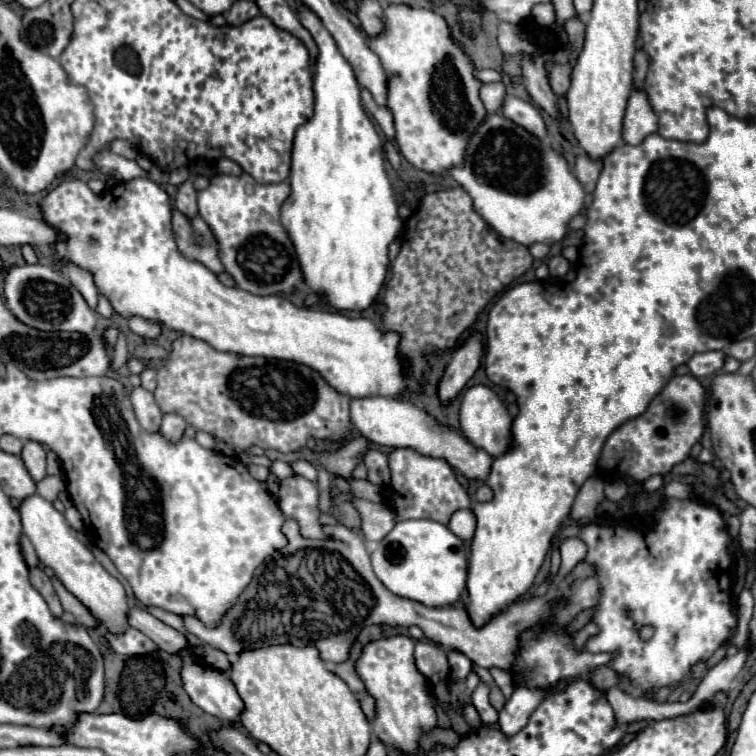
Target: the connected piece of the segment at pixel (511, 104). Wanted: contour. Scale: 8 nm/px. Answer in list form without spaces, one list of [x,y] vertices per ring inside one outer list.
[[[506,94],[504,102],[502,102],[502,114],[506,118],[510,118],[512,122],[516,122],[518,126],[526,128],[530,134],[534,134],[538,138],[546,136],[544,120],[542,120],[542,116],[538,114],[538,110],[532,104],[528,104],[528,102],[524,102],[524,100],[516,98],[516,96]]]

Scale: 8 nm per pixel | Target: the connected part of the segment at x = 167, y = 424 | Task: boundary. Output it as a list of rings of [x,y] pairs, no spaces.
[[[164,414],[160,432],[162,432],[168,440],[172,440],[172,442],[180,440],[180,438],[184,436],[184,430],[186,430],[186,420],[184,420],[182,416],[178,416],[178,414]]]

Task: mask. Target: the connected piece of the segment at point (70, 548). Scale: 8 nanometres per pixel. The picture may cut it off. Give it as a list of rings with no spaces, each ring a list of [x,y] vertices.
[[[34,494],[34,496],[28,496],[26,500],[22,500],[18,512],[20,512],[20,518],[22,518],[22,530],[30,538],[40,562],[54,570],[56,578],[74,596],[78,596],[78,600],[82,600],[82,604],[86,604],[86,608],[90,608],[94,618],[104,628],[108,628],[110,632],[124,632],[126,626],[128,626],[126,624],[128,602],[126,602],[126,594],[124,594],[122,584],[116,578],[112,578],[102,568],[102,564],[94,558],[94,554],[78,540],[76,530],[70,528],[70,524],[54,508],[54,504],[44,500],[42,496]]]

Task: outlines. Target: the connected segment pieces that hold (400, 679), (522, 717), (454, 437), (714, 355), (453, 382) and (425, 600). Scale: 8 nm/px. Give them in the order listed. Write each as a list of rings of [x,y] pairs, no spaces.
[[[392,636],[370,642],[362,650],[362,658],[356,668],[366,684],[366,690],[376,698],[378,714],[372,722],[374,736],[388,746],[414,752],[418,748],[418,738],[436,726],[430,688],[414,666],[414,640],[408,636]]]
[[[516,688],[514,694],[512,694],[512,698],[506,702],[504,710],[500,712],[500,718],[498,718],[500,732],[504,732],[506,736],[518,734],[526,726],[530,714],[542,702],[542,698],[544,698],[542,690]]]
[[[368,396],[368,398],[354,398],[352,400],[352,424],[354,428],[368,438],[370,442],[386,448],[410,448],[422,456],[446,460],[452,468],[460,470],[466,478],[480,478],[486,480],[492,464],[492,456],[482,452],[480,448],[472,446],[464,436],[458,432],[440,426],[430,414],[414,406],[410,400],[404,398],[386,398],[386,396]]]
[[[702,352],[702,354],[694,354],[688,362],[690,374],[700,378],[700,376],[710,376],[714,372],[718,372],[724,364],[724,352]]]
[[[472,334],[452,354],[452,362],[446,366],[444,376],[440,378],[440,384],[438,384],[438,398],[442,406],[452,404],[454,398],[462,392],[466,382],[478,370],[480,356],[482,356],[482,336],[480,334]]]
[[[400,520],[372,550],[372,568],[378,580],[396,596],[416,600],[428,608],[448,608],[466,588],[466,542],[434,520]]]

